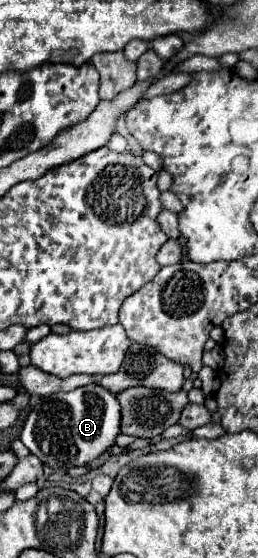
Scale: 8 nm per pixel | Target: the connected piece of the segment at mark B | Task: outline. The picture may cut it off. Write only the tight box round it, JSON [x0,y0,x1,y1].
[21,384,119,470]

